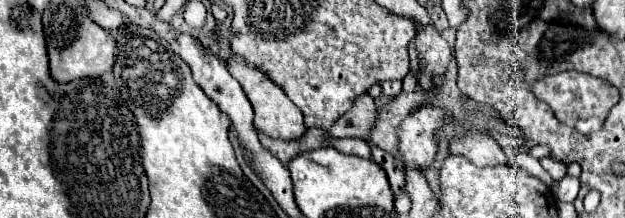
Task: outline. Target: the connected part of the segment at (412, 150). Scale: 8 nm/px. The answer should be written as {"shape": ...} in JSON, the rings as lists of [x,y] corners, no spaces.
{"shape":[[[423,107],[413,111],[399,129],[399,151],[403,155],[405,167],[411,169],[421,169],[429,167],[435,151],[437,151],[437,141],[435,141],[435,131],[441,127],[445,111],[441,109],[431,109]]]}

